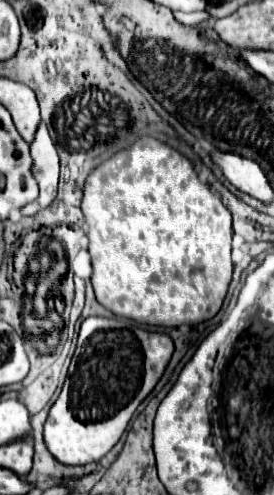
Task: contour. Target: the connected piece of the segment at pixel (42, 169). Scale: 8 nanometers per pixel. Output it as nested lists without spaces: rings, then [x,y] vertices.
[[[41,123],[37,131],[37,139],[31,143],[31,157],[33,157],[33,175],[39,183],[39,199],[37,203],[41,209],[49,207],[57,195],[57,181],[59,181],[59,157],[57,149],[47,133],[47,127]]]

